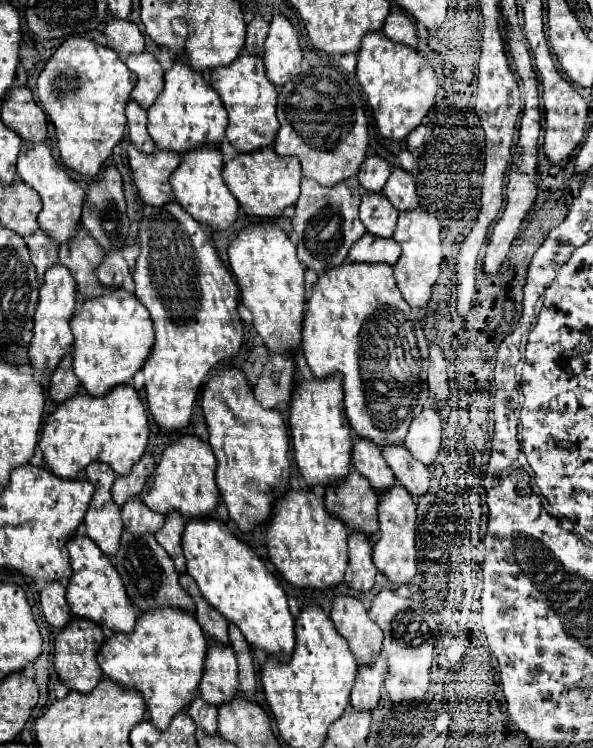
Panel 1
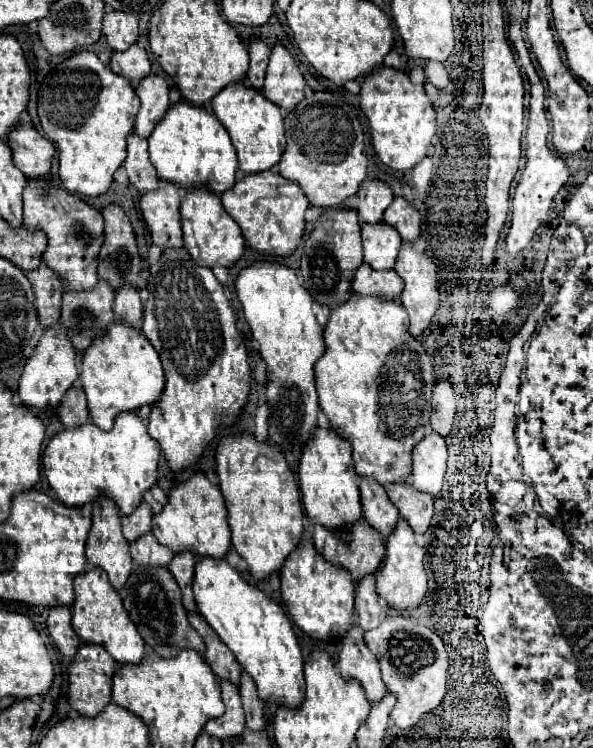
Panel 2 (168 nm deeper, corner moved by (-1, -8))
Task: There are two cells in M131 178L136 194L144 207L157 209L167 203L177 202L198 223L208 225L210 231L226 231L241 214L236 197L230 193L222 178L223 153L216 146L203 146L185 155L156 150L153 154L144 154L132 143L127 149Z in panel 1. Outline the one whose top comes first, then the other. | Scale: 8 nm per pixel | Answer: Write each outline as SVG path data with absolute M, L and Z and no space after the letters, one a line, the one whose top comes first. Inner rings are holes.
M132 143L128 144L127 153L136 194L144 207L152 205L150 209L157 209L175 202L169 179L181 163L180 154L165 150L144 154Z
M203 146L181 156L181 163L170 175L175 202L198 223L208 225L210 231L226 231L241 214L236 197L230 193L222 178L223 153L216 146Z

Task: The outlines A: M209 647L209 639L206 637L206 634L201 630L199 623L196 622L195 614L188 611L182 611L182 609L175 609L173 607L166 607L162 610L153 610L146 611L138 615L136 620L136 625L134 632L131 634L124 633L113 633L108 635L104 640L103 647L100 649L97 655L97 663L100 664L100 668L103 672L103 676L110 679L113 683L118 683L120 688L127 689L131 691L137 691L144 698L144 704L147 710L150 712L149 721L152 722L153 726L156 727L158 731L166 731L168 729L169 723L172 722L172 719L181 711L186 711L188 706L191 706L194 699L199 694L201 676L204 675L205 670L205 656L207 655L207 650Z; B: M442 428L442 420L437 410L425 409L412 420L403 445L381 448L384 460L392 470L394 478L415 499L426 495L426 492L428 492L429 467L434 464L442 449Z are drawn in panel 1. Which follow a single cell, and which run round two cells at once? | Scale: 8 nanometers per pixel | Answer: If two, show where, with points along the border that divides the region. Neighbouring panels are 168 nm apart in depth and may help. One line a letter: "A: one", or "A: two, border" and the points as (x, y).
A: one
B: two, border (403, 445), (414, 458), (428, 468)

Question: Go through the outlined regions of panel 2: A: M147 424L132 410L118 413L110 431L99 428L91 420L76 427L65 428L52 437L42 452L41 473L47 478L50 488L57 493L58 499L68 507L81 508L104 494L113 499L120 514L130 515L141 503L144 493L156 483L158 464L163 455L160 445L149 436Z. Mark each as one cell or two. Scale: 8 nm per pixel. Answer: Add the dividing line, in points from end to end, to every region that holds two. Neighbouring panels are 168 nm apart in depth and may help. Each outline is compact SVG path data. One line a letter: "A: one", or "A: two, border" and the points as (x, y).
A: one

